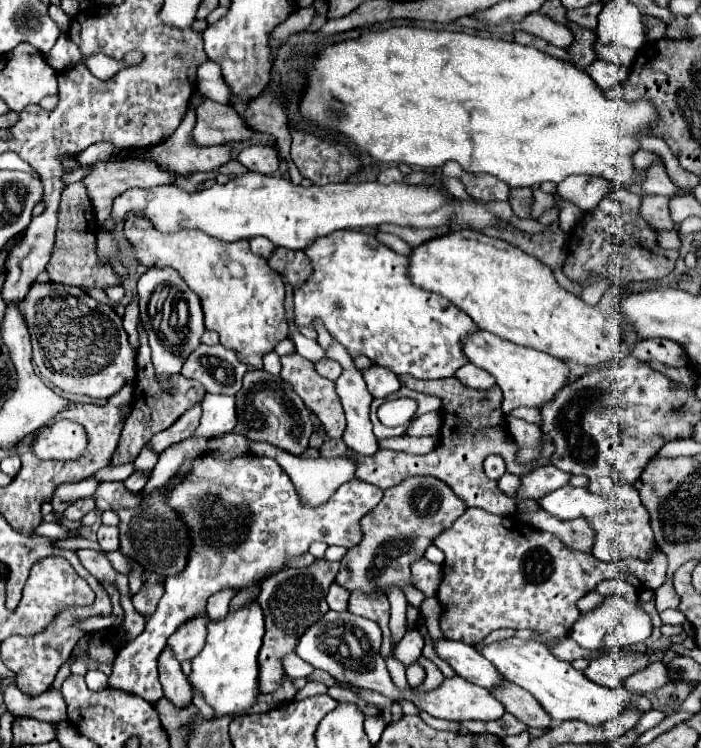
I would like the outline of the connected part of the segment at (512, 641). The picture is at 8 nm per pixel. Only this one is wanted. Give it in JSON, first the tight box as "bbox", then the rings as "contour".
{"bbox":[479,638,651,724],"contour":[[[507,638],[503,642],[495,642],[491,646],[485,646],[479,650],[487,660],[493,662],[493,666],[513,684],[525,688],[535,700],[541,702],[541,706],[549,712],[549,716],[555,722],[565,722],[565,720],[581,720],[585,724],[603,724],[607,720],[617,718],[621,712],[627,708],[637,708],[639,712],[649,712],[651,700],[647,696],[633,694],[625,688],[613,690],[607,686],[593,684],[587,680],[583,672],[577,672],[571,662],[559,660],[551,654],[551,650],[545,644],[539,642],[527,642],[519,638]]]}

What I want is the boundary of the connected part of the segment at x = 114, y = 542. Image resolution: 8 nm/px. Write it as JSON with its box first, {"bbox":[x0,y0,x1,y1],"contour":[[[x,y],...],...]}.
{"bbox":[97,526,119,552],"contour":[[[101,526],[97,530],[97,542],[99,542],[101,552],[115,552],[115,550],[119,550],[119,528]]]}

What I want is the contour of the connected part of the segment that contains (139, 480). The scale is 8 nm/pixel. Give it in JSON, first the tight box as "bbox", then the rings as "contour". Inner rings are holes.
{"bbox":[123,470,151,492],"contour":[[[135,470],[127,480],[123,480],[123,484],[125,484],[125,488],[127,488],[127,490],[131,490],[131,492],[141,492],[149,478],[151,478],[151,470],[149,470],[149,472]]]}

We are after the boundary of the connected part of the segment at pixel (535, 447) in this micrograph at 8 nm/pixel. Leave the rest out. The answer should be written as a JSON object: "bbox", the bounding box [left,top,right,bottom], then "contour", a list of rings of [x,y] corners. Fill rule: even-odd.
{"bbox":[506,416,541,462],"contour":[[[506,416],[507,429],[511,433],[514,441],[519,444],[517,460],[527,462],[537,456],[539,452],[539,440],[541,440],[541,430],[535,424],[523,419]]]}

